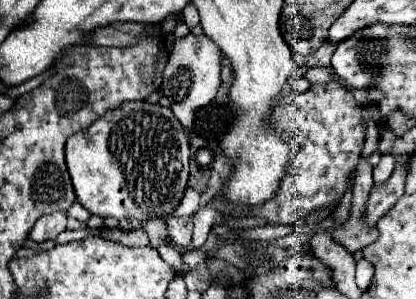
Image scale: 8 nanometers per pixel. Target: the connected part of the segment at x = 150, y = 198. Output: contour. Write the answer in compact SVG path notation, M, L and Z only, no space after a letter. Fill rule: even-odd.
M131 101L107 111L91 127L71 135L65 145L65 159L77 201L91 215L141 223L147 219L163 219L179 207L189 181L191 143L171 109L165 109L159 103Z

